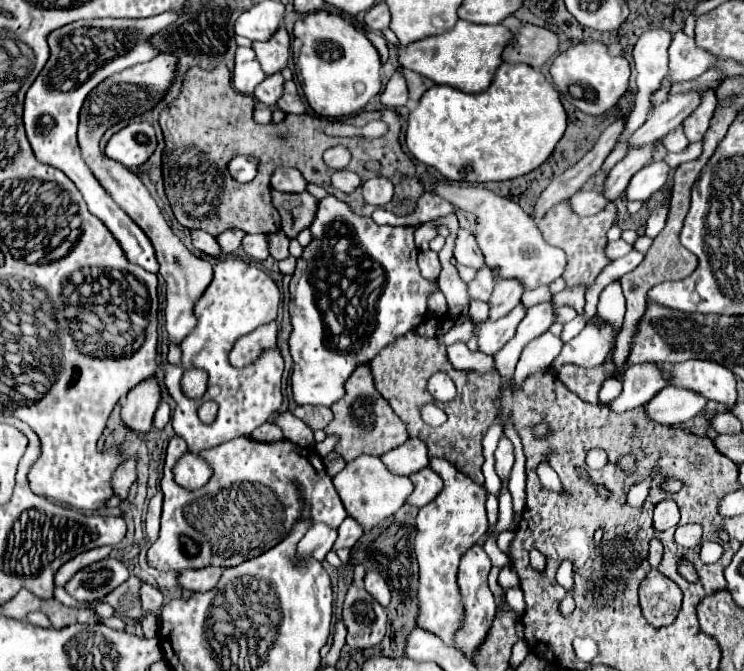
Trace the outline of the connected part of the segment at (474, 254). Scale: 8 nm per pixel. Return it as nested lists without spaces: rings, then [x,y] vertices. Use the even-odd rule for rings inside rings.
[[[460,229],[458,231],[458,239],[456,239],[456,247],[454,247],[454,257],[458,263],[462,265],[470,265],[474,269],[478,267],[486,267],[484,263],[484,255],[474,239],[474,233],[468,229]]]

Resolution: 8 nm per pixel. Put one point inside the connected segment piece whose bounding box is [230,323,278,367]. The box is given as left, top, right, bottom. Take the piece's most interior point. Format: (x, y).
(248, 349)

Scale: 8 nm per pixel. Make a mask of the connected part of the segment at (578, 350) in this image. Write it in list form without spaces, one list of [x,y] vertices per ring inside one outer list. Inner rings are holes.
[[[604,323],[604,327],[588,325],[580,331],[572,341],[568,341],[560,355],[552,361],[550,369],[554,373],[560,371],[562,365],[574,363],[584,369],[592,369],[604,363],[608,351],[612,349],[612,325]]]

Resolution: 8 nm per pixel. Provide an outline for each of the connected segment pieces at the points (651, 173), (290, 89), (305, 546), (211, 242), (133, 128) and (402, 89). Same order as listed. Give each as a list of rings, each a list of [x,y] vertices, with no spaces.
[[[662,161],[650,163],[642,167],[628,183],[626,187],[626,199],[628,201],[646,201],[652,193],[662,189],[666,185],[668,175],[662,175]]]
[[[286,81],[286,91],[284,91],[284,97],[278,101],[278,107],[286,113],[296,113],[296,115],[308,111],[308,105],[294,81]]]
[[[314,523],[310,525],[310,529],[306,531],[306,535],[300,539],[298,543],[298,561],[306,561],[306,559],[316,559],[316,561],[324,561],[326,553],[332,549],[336,539],[336,531],[326,527],[324,523]]]
[[[192,231],[192,243],[196,249],[200,249],[202,253],[206,255],[212,255],[212,257],[218,257],[222,253],[216,237],[212,237],[210,233],[204,233],[204,231]]]
[[[132,123],[118,131],[106,145],[106,155],[124,167],[140,167],[156,151],[156,133],[148,123]]]
[[[402,67],[396,71],[396,75],[388,81],[384,93],[380,95],[380,101],[386,105],[386,107],[394,107],[394,109],[400,109],[406,105],[408,101],[408,85],[406,85],[406,79],[402,75]]]

